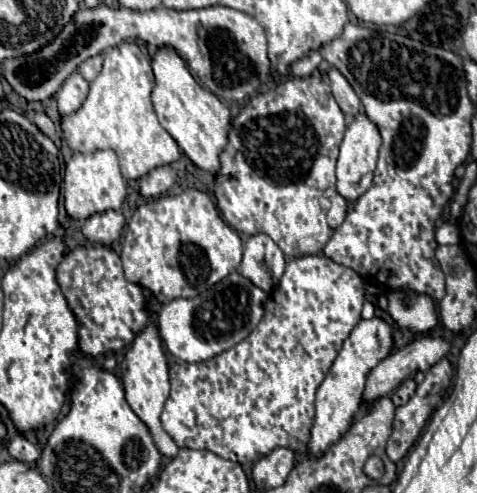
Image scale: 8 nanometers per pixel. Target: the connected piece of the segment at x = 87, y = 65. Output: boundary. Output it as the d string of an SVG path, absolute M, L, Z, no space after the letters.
M96 55L96 57L90 57L88 61L84 61L84 65L80 65L78 71L82 73L82 77L86 81L92 81L100 73L100 69L102 69L102 57Z

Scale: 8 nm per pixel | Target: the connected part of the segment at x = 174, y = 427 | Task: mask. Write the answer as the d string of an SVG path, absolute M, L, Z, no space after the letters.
M304 255L292 259L286 265L280 285L266 301L262 321L244 341L208 361L194 365L174 363L170 367L172 389L160 417L164 431L178 447L206 449L222 459L238 461L246 467L276 447L306 453L314 423L314 393L332 367L340 345L358 323L364 301L364 281L350 267L338 265L326 255Z

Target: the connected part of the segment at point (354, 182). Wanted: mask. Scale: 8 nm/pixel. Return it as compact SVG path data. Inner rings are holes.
M358 113L350 119L344 139L340 143L340 155L338 155L338 167L336 167L336 177L338 177L338 193L348 199L348 201L356 201L370 185L372 185L372 175L376 169L376 161L378 161L378 149L382 145L378 127L364 115Z

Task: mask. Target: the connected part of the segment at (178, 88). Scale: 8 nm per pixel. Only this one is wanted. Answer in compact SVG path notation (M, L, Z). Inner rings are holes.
M158 47L152 55L152 71L154 71L154 89L152 89L152 105L158 115L160 125L176 139L180 149L206 171L216 173L220 163L218 155L226 147L228 129L230 129L230 111L220 99L202 87L192 73L188 71L186 61L172 47Z

